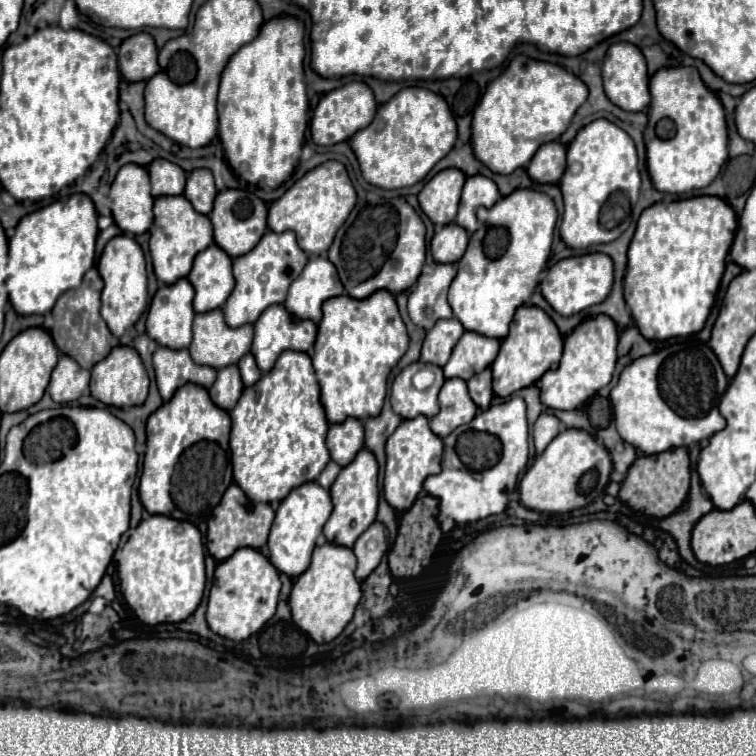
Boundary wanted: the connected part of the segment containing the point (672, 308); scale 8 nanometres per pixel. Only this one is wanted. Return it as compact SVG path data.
M695 196L675 202L657 202L641 212L633 242L629 244L629 262L625 274L625 300L631 308L639 332L647 340L667 340L695 334L703 328L725 270L725 256L731 248L737 228L735 210L717 196Z

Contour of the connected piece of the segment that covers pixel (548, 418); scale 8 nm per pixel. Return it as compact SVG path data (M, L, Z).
M541 412L533 426L533 442L537 454L541 454L547 448L547 444L561 432L561 428L561 422L551 412Z

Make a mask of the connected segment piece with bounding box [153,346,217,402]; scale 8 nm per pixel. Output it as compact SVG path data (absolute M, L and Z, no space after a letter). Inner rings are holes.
M159 346L153 354L153 368L155 368L155 380L161 392L161 398L167 402L173 392L187 384L199 384L209 388L215 378L217 378L217 370L211 366L201 366L195 364L189 350L171 350L165 346Z

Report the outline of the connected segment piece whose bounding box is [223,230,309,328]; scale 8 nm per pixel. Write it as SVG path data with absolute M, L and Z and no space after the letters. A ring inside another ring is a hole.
M269 230L249 254L243 254L241 258L233 260L235 288L223 304L225 322L233 328L253 324L267 306L283 304L291 282L301 274L307 260L309 256L297 246L297 240L293 238L291 230L287 230L285 234L273 234L273 230Z

